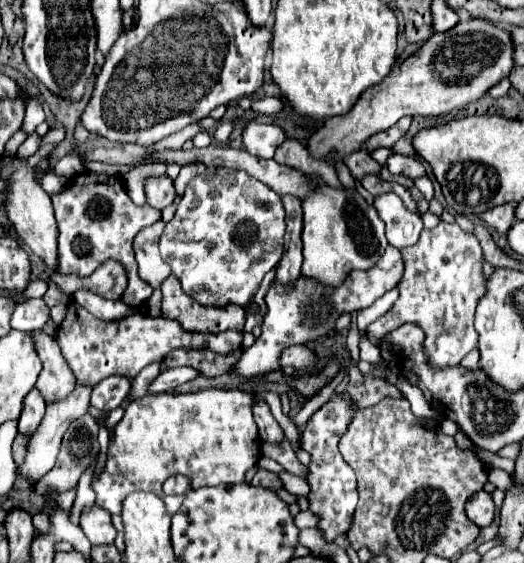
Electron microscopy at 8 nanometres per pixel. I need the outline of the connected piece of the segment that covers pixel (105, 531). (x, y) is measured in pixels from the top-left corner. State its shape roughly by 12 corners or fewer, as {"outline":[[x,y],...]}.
{"outline":[[99,506],[81,514],[81,530],[93,546],[113,544],[117,530]]}

